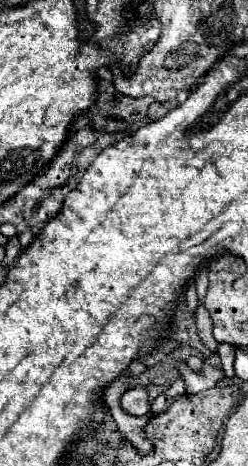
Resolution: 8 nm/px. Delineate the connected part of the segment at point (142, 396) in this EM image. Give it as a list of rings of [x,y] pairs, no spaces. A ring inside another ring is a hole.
[[[132,388],[122,396],[122,410],[130,416],[144,416],[148,412],[148,392],[146,388]]]

